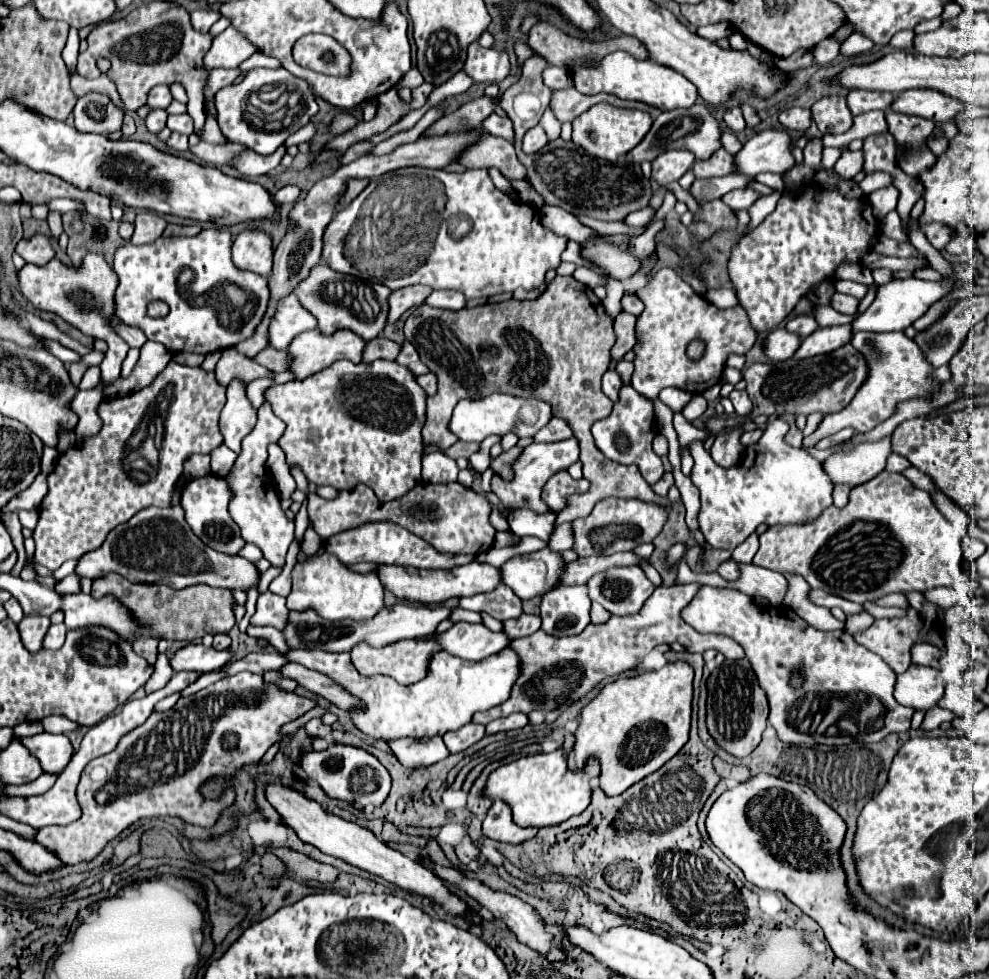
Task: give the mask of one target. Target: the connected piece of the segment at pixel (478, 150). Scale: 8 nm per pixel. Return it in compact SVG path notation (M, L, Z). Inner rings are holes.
M485 133L475 145L471 145L467 153L459 157L459 163L465 165L467 169L497 167L509 179L525 179L527 173L517 159L513 143L503 141L489 133Z

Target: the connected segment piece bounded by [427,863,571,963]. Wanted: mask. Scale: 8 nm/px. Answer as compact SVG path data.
M427 863L427 865L429 865L443 881L447 881L447 883L459 883L461 887L465 887L465 891L467 891L473 899L477 899L479 905L483 905L485 909L489 909L495 919L507 923L507 927L517 935L519 943L523 943L523 945L527 945L529 949L537 951L539 955L543 955L543 957L549 959L551 963L565 963L565 961L571 959L571 957L565 953L563 945L561 945L559 941L555 941L555 933L551 933L551 929L547 929L547 925L541 921L541 917L535 913L535 909L533 909L529 903L525 903L525 901L521 901L521 899L517 899L517 897L513 897L513 895L509 895L509 893L493 891L493 889L485 887L483 883L479 883L477 879L467 879L461 871L453 869L453 867L439 867L439 865L435 867L435 865L431 865L431 863Z

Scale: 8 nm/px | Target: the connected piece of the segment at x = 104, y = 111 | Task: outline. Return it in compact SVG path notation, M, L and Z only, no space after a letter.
M89 93L87 97L79 99L75 109L75 129L81 133L115 133L121 131L123 111L115 107L109 97L99 93Z

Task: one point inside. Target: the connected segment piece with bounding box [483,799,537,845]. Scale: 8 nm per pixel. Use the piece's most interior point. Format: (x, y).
(498, 825)

